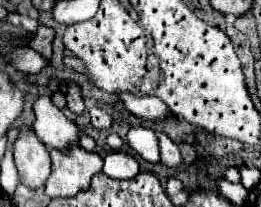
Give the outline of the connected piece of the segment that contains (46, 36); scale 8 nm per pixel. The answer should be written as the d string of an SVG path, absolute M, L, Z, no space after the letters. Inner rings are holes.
M40 25L32 43L30 43L30 47L34 51L38 51L42 57L50 59L52 57L52 41L54 41L54 29L50 29L46 25Z

